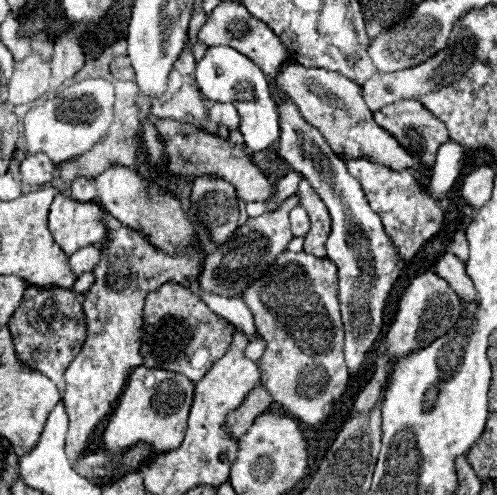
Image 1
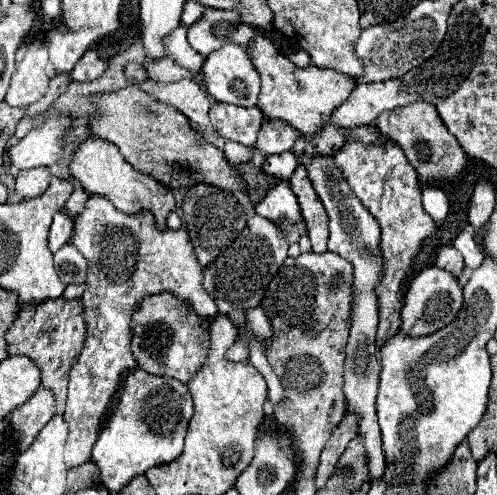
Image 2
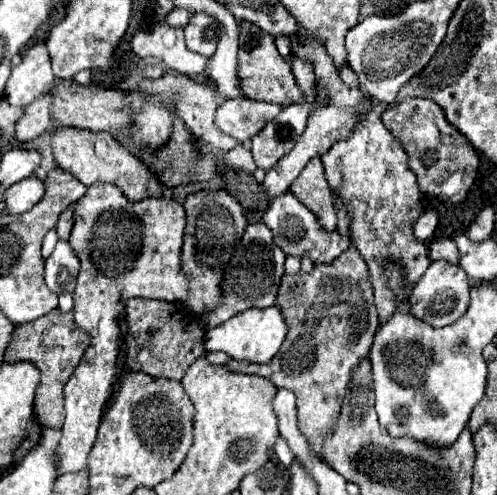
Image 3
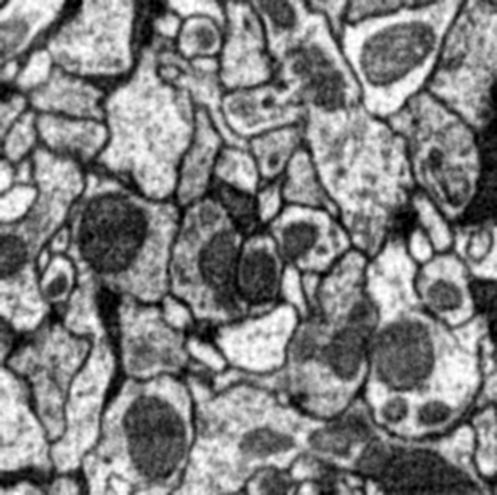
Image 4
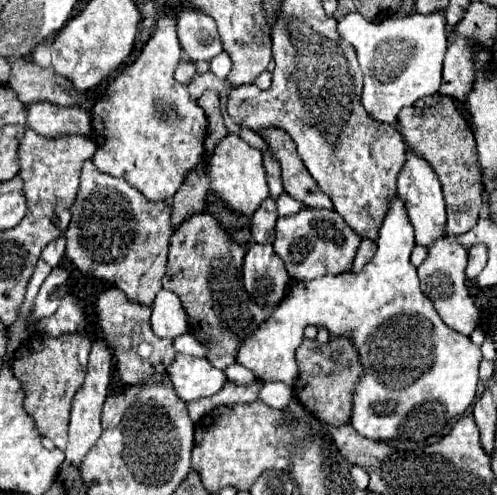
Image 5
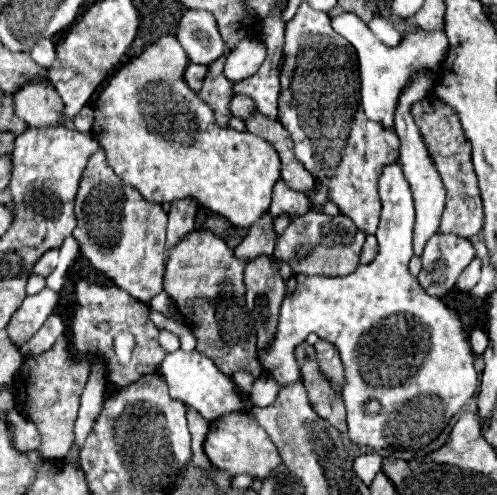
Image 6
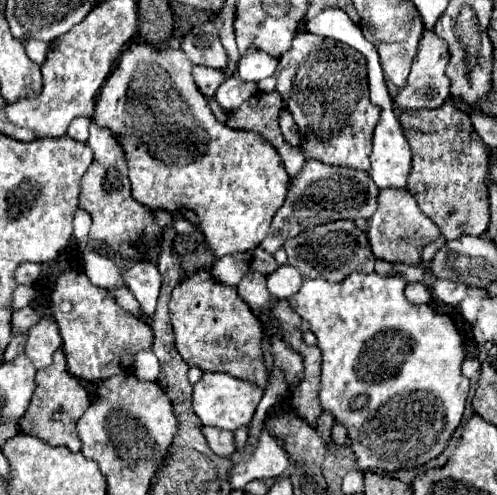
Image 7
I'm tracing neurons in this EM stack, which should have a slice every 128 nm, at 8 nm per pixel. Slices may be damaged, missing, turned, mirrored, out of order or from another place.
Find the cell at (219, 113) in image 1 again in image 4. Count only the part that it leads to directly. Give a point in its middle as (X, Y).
(364, 166)

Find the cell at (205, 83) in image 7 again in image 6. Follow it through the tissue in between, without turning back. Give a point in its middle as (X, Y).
(194, 75)

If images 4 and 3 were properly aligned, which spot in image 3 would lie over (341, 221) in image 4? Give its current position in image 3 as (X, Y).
(341, 221)

